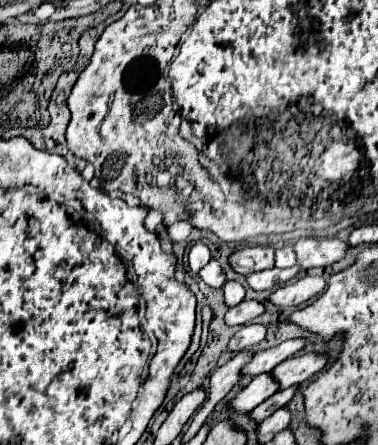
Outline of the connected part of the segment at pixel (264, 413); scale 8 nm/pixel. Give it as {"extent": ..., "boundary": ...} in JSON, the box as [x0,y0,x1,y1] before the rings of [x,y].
{"extent":[250,385,300,423],"boundary":[[[294,385],[294,387],[288,387],[288,389],[284,389],[284,391],[278,391],[278,393],[274,393],[272,397],[268,397],[264,403],[260,403],[250,415],[260,423],[262,419],[266,419],[268,415],[272,415],[276,409],[280,409],[280,407],[284,407],[292,397],[294,397],[294,393],[298,391],[298,387],[300,385]]]}

